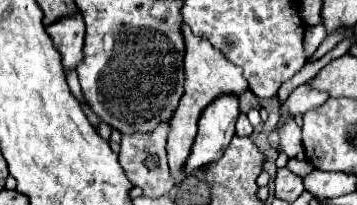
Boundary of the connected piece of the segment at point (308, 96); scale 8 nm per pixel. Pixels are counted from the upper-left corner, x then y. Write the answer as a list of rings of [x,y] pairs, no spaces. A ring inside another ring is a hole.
[[[301,84],[299,88],[293,90],[293,94],[287,98],[287,102],[281,106],[281,118],[285,118],[287,114],[301,118],[303,112],[307,112],[309,108],[315,108],[319,104],[323,104],[329,96],[325,96],[325,92],[313,92],[307,88],[307,84]]]

